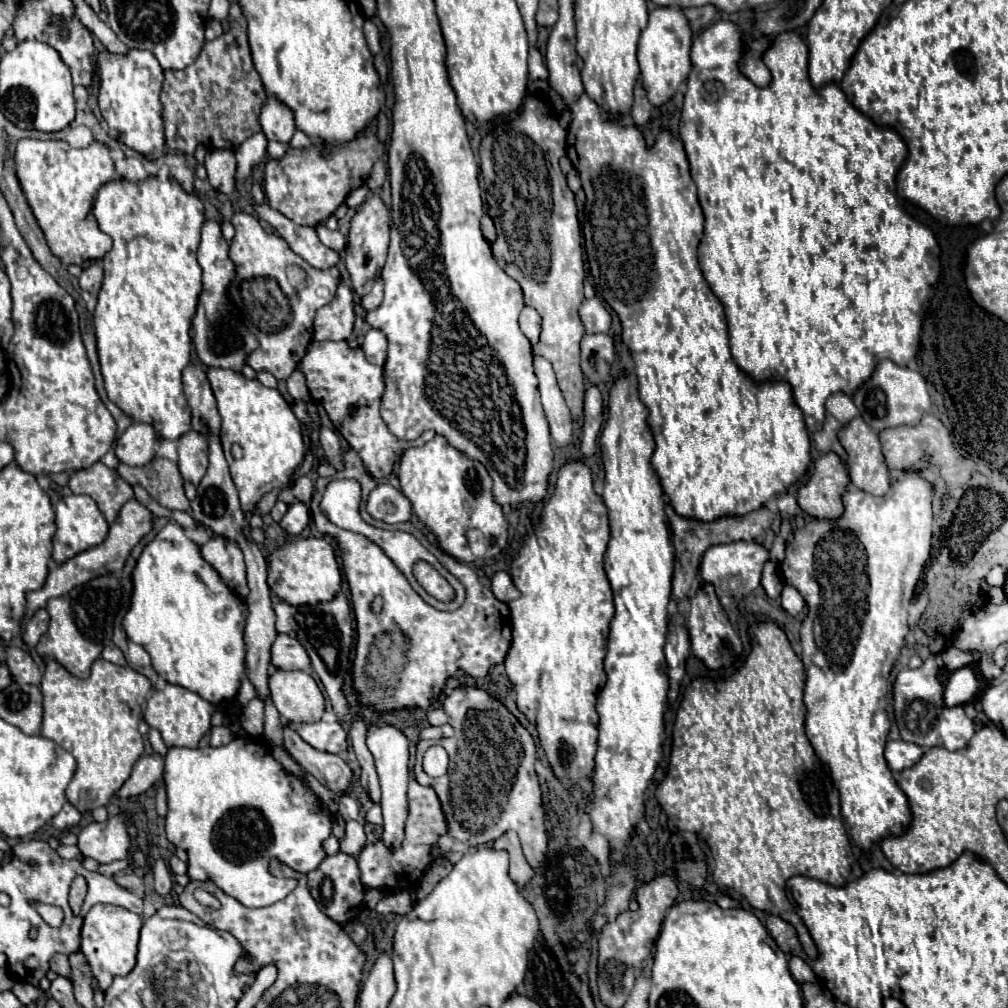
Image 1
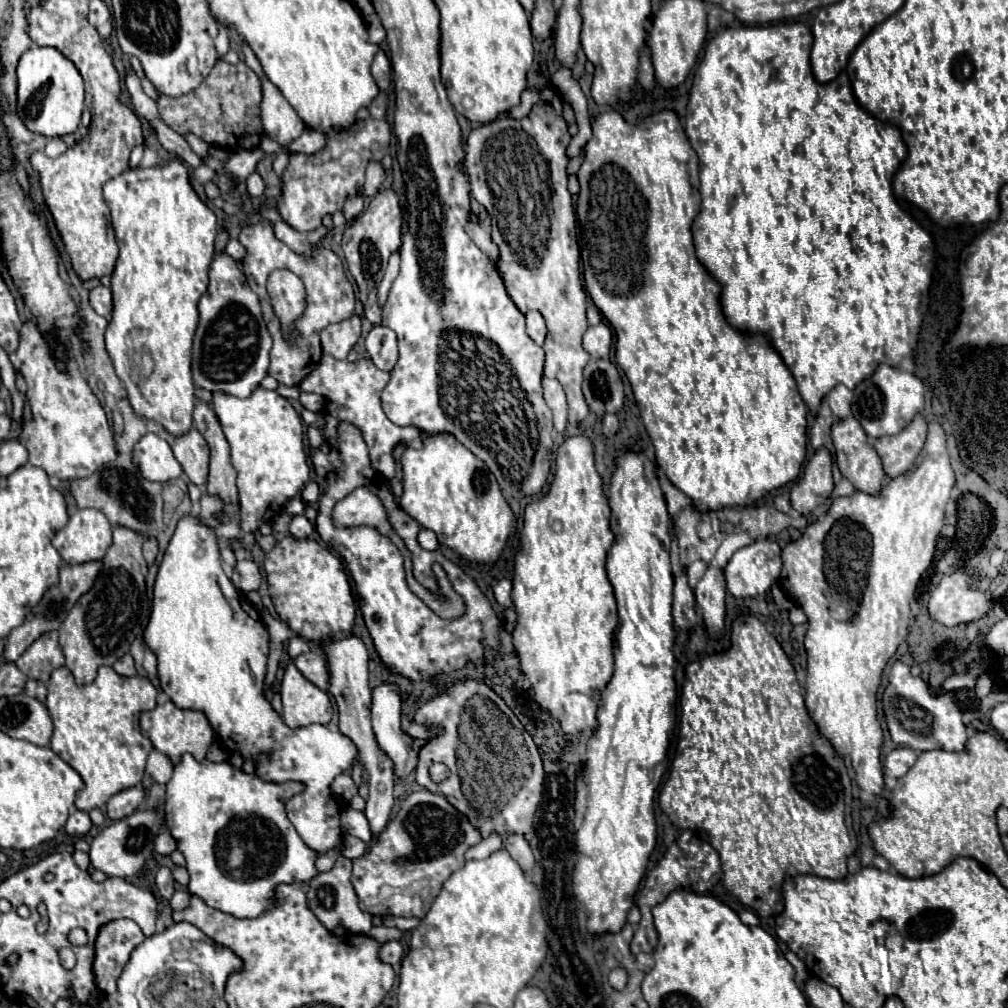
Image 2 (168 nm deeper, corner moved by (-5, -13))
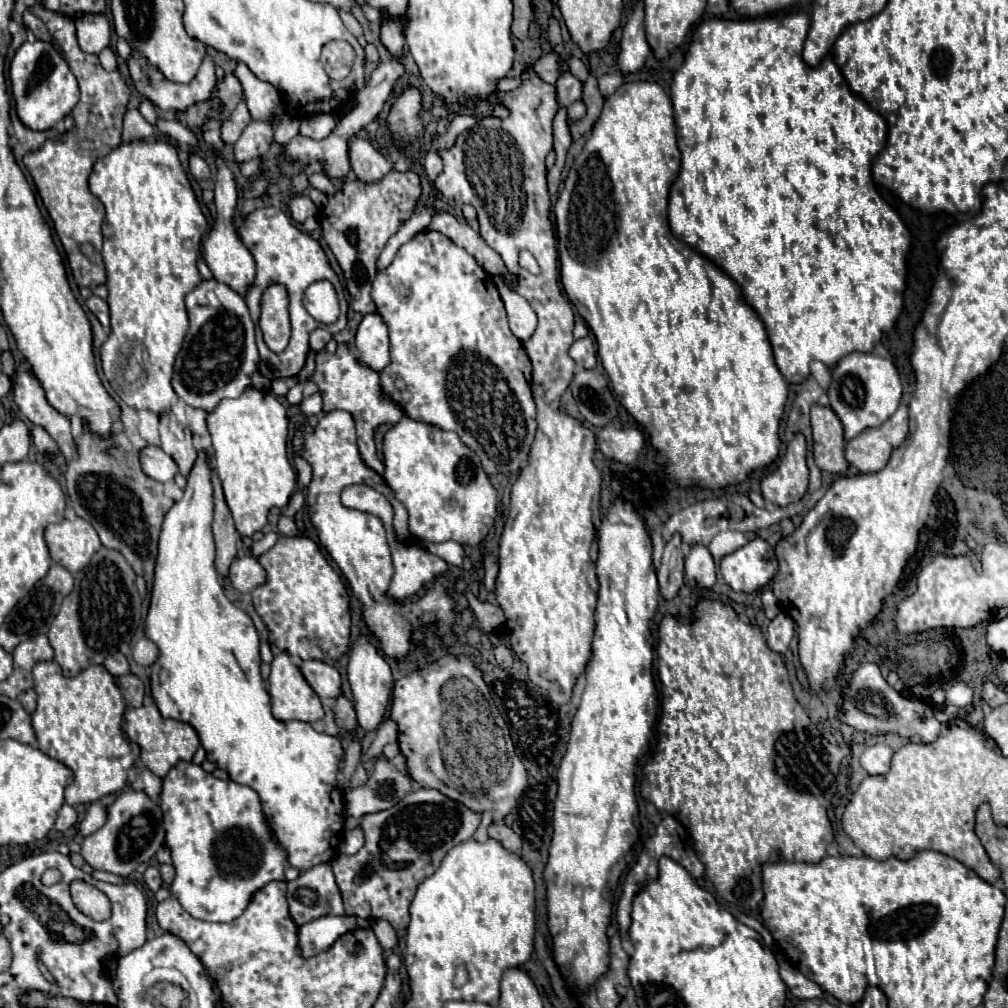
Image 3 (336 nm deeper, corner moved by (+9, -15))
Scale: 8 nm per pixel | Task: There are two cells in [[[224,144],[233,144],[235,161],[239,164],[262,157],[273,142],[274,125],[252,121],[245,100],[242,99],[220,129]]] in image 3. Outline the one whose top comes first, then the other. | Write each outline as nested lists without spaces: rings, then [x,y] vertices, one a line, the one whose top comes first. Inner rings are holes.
[[[242,99],[227,121],[222,122],[220,135],[224,144],[235,144],[251,120],[246,102]]]
[[[251,120],[233,144],[235,161],[242,164],[265,155],[273,142],[273,135],[274,125]]]

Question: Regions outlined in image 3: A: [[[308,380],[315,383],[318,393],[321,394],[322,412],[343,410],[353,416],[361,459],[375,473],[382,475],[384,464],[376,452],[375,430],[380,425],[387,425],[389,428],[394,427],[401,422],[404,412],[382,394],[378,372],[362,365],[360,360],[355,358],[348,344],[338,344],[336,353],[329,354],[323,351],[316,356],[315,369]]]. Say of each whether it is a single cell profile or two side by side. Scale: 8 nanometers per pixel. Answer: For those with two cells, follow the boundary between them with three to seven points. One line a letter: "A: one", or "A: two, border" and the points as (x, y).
A: one

